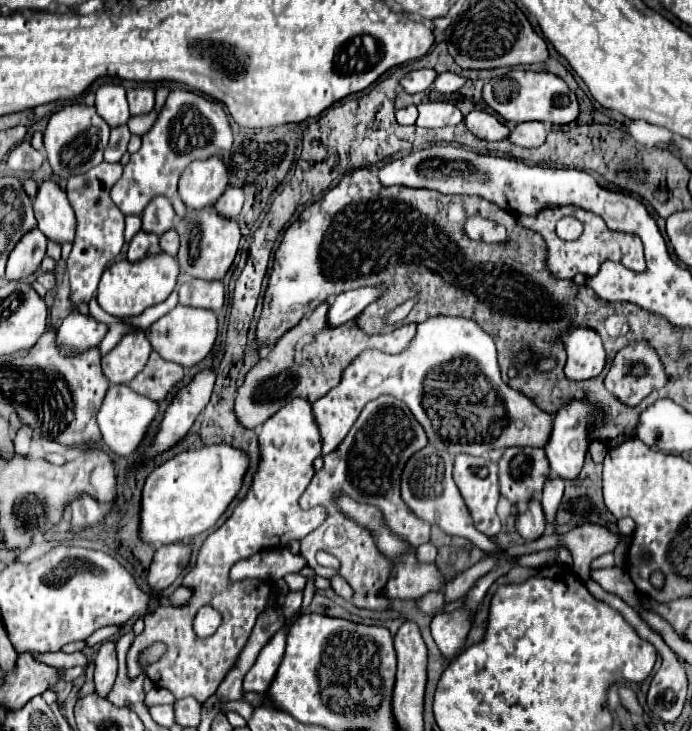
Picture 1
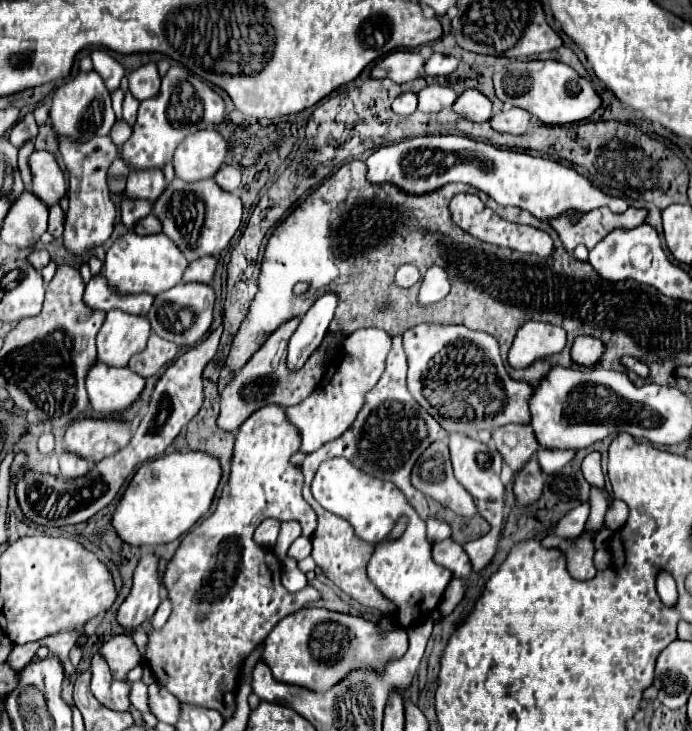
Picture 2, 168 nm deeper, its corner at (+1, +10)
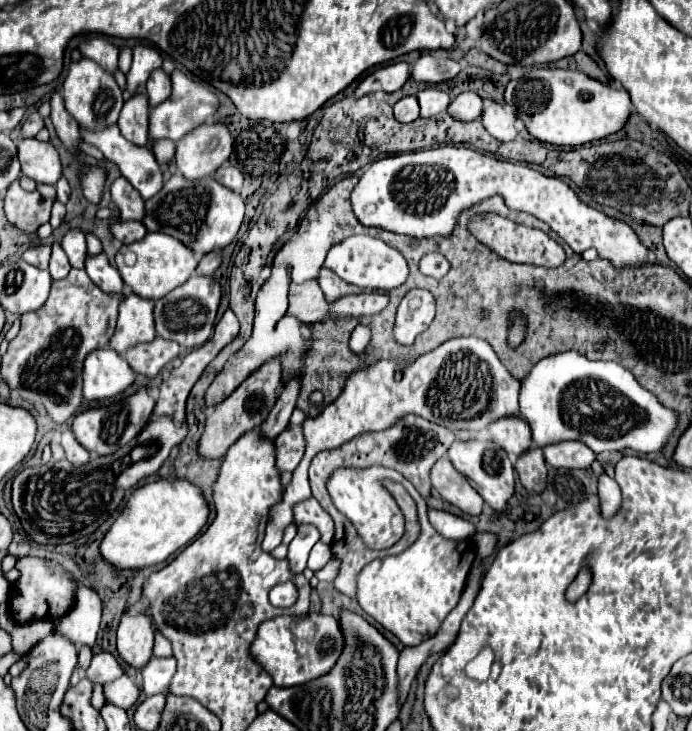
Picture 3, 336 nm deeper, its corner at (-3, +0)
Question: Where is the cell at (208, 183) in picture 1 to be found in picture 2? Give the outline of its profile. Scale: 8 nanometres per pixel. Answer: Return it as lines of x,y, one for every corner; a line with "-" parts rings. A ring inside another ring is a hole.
217,130
189,134
173,154
175,176
185,182
213,178
227,154
227,142

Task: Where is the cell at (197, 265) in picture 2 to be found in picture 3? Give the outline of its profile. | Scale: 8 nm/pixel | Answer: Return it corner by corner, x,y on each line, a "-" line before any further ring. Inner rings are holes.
205,254
199,260
197,274
201,274
201,276
213,276
213,272
219,268
219,264
221,264
221,258
217,254

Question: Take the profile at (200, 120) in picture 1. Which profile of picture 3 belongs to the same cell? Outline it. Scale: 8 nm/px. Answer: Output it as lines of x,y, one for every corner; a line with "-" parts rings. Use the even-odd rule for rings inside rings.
173,70
171,84
173,84
173,92
171,92
169,100
161,102
159,106
149,108
149,144
147,144
149,148
153,146
153,142
163,140
163,138
179,142
181,138
185,138
185,134
193,132
197,126
209,122
215,116
215,112
219,110
217,96
211,90
207,90
201,82
195,82
193,78
183,74
181,70

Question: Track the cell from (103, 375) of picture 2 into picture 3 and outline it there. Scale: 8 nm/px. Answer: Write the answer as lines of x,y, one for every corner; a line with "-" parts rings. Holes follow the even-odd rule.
109,348
91,352
83,364
83,396
89,402
115,398
133,382
135,374
129,364

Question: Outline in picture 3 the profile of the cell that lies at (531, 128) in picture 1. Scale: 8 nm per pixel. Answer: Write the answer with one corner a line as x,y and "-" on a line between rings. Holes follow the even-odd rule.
485,100
485,110
481,116
481,122
487,128
487,132
501,142
511,142
519,134
515,128
515,116
507,114
497,102

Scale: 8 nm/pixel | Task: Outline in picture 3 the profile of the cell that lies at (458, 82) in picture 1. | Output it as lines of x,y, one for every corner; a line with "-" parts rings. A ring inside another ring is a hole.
425,54
411,66
411,78
417,82
427,84
439,84
449,78
455,78
461,72
461,64
451,58
435,58
431,54

